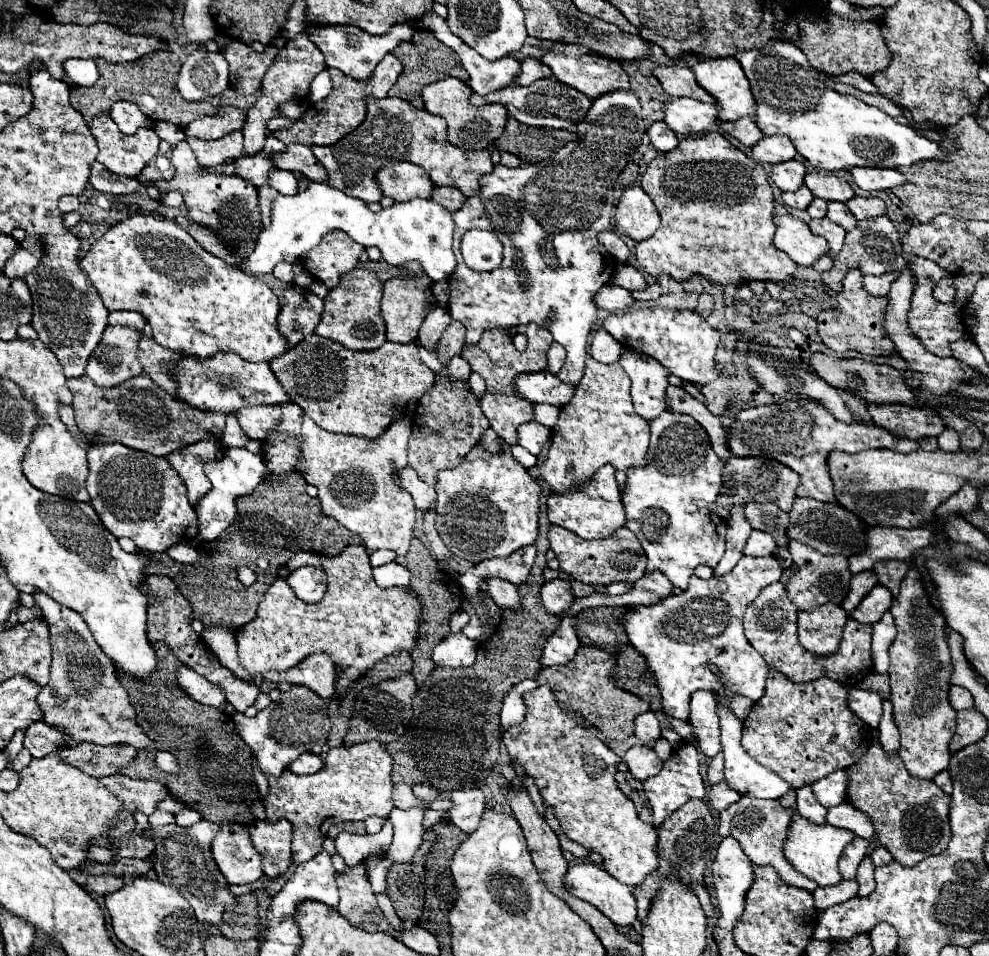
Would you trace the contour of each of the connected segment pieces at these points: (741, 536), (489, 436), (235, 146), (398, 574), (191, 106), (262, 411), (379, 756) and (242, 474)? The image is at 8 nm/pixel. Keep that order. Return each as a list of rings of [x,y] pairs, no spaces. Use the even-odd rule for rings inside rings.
[[[734,504],[730,510],[730,518],[726,520],[726,524],[728,524],[726,552],[724,552],[724,558],[720,560],[720,564],[714,568],[714,576],[724,576],[744,556],[742,550],[744,550],[744,544],[752,532],[752,526],[744,516],[744,508],[746,508],[744,504]]]
[[[488,428],[488,432],[482,434],[480,442],[482,442],[482,446],[484,446],[486,450],[492,450],[492,452],[498,452],[498,450],[500,450],[500,436],[498,436],[492,428]]]
[[[234,130],[218,140],[202,140],[202,138],[186,138],[186,142],[192,146],[198,162],[206,168],[214,168],[224,162],[232,162],[242,152],[242,130]]]
[[[390,562],[380,568],[374,568],[374,580],[378,586],[388,588],[388,586],[408,586],[410,582],[410,570],[402,564]]]
[[[168,50],[150,52],[134,62],[112,64],[112,62],[106,62],[104,58],[94,58],[94,62],[100,70],[100,80],[92,88],[72,88],[70,90],[70,104],[84,116],[84,120],[88,124],[98,114],[110,112],[112,104],[118,100],[128,100],[128,102],[138,104],[140,110],[154,122],[170,122],[180,128],[186,128],[190,122],[198,120],[198,118],[218,114],[222,106],[234,106],[234,108],[240,108],[242,112],[246,112],[258,100],[258,94],[242,96],[242,94],[236,94],[232,88],[228,88],[224,92],[224,96],[218,96],[220,100],[216,98],[216,102],[184,102],[184,98],[180,98],[180,94],[176,90],[176,78],[178,78],[178,70],[182,64],[180,64],[178,56]]]
[[[252,406],[244,408],[236,414],[242,430],[252,440],[264,440],[268,432],[274,428],[274,424],[280,420],[278,406]]]
[[[364,742],[356,746],[342,746],[342,748],[330,748],[328,750],[328,760],[326,768],[318,770],[316,774],[308,776],[296,776],[288,770],[276,780],[268,778],[270,782],[270,792],[266,794],[264,806],[266,806],[266,818],[270,822],[278,822],[278,818],[286,818],[294,826],[294,836],[292,836],[292,862],[302,864],[310,858],[314,858],[320,848],[322,848],[322,838],[326,836],[328,828],[332,822],[346,822],[346,820],[366,820],[368,816],[380,816],[386,818],[390,810],[394,808],[392,804],[392,758],[386,754],[384,744],[380,742]]]
[[[220,448],[216,458],[204,464],[204,472],[206,472],[208,480],[212,482],[212,488],[194,508],[196,514],[198,514],[198,522],[200,522],[198,538],[200,540],[214,540],[214,538],[220,536],[220,532],[224,532],[234,522],[236,500],[240,496],[250,494],[258,486],[258,482],[266,478],[268,470],[266,470],[262,456],[252,454],[246,448]]]

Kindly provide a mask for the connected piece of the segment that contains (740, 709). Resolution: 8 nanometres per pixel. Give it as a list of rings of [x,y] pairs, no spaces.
[[[718,692],[718,694],[724,694],[724,696],[730,696],[732,698],[732,702],[730,702],[730,708],[732,708],[732,712],[736,714],[736,716],[740,716],[742,720],[748,716],[748,710],[752,710],[752,700],[748,700],[748,698],[744,698],[744,696],[736,696],[736,694],[732,694],[732,692]]]

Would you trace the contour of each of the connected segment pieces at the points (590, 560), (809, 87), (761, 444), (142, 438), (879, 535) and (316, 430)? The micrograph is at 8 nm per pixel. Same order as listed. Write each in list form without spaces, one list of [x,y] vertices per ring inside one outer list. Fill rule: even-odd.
[[[550,526],[548,540],[550,540],[550,548],[554,550],[560,562],[560,568],[568,572],[574,580],[580,580],[584,584],[606,586],[608,582],[614,582],[614,580],[636,582],[638,578],[644,576],[646,554],[636,534],[632,534],[628,528],[620,528],[616,530],[616,534],[604,540],[584,540],[560,526]]]
[[[772,42],[764,50],[740,52],[736,60],[742,64],[758,104],[758,128],[766,136],[788,136],[798,154],[820,170],[836,172],[854,166],[896,168],[950,156],[950,150],[944,150],[940,142],[932,142],[912,126],[896,122],[884,110],[816,82],[806,56],[792,44]]]
[[[848,378],[846,388],[846,406],[854,416],[860,416],[860,422],[846,424],[836,420],[824,406],[816,400],[788,400],[784,404],[770,404],[758,406],[750,410],[740,410],[736,414],[736,422],[728,430],[728,446],[732,446],[732,454],[736,456],[766,456],[774,458],[802,476],[798,486],[798,496],[808,496],[820,502],[838,504],[834,494],[834,484],[828,474],[828,454],[834,450],[840,452],[862,452],[870,448],[890,448],[896,452],[914,452],[918,450],[916,440],[908,438],[894,438],[888,430],[880,428],[872,422],[868,414],[868,402],[858,396],[856,378]]]
[[[140,374],[126,384],[120,384],[112,390],[98,388],[88,376],[70,378],[68,386],[74,394],[74,416],[82,434],[90,444],[120,442],[134,450],[150,452],[154,456],[168,456],[174,450],[180,450],[188,444],[200,440],[220,440],[226,424],[224,414],[208,414],[192,410],[188,404],[176,400],[164,388],[156,386],[148,374]]]
[[[870,528],[866,550],[850,556],[852,574],[870,570],[878,560],[908,560],[914,550],[926,548],[932,542],[928,528]]]
[[[304,416],[304,456],[298,470],[308,484],[318,488],[322,512],[358,534],[364,540],[368,554],[384,548],[404,556],[410,548],[416,526],[416,506],[410,492],[398,482],[398,472],[408,466],[410,430],[412,420],[410,416],[404,416],[394,420],[378,438],[332,434],[316,426],[310,416]]]

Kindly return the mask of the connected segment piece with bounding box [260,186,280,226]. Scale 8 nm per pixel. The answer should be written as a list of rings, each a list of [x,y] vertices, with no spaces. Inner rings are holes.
[[[262,186],[262,188],[260,188],[260,208],[262,208],[262,222],[264,222],[264,226],[270,224],[272,200],[274,200],[278,194],[280,194],[280,192],[274,190],[272,186]]]

